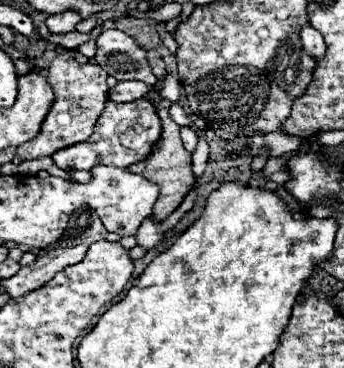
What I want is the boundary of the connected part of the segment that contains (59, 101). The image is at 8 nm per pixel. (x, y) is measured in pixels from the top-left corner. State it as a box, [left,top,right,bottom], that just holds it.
[18,50,108,160]

